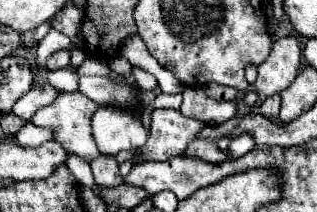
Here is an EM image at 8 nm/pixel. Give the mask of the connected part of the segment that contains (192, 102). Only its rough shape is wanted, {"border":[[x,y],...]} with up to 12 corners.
{"border":[[185,87],[179,111],[205,125],[237,115],[231,101],[217,101],[201,87]]}

